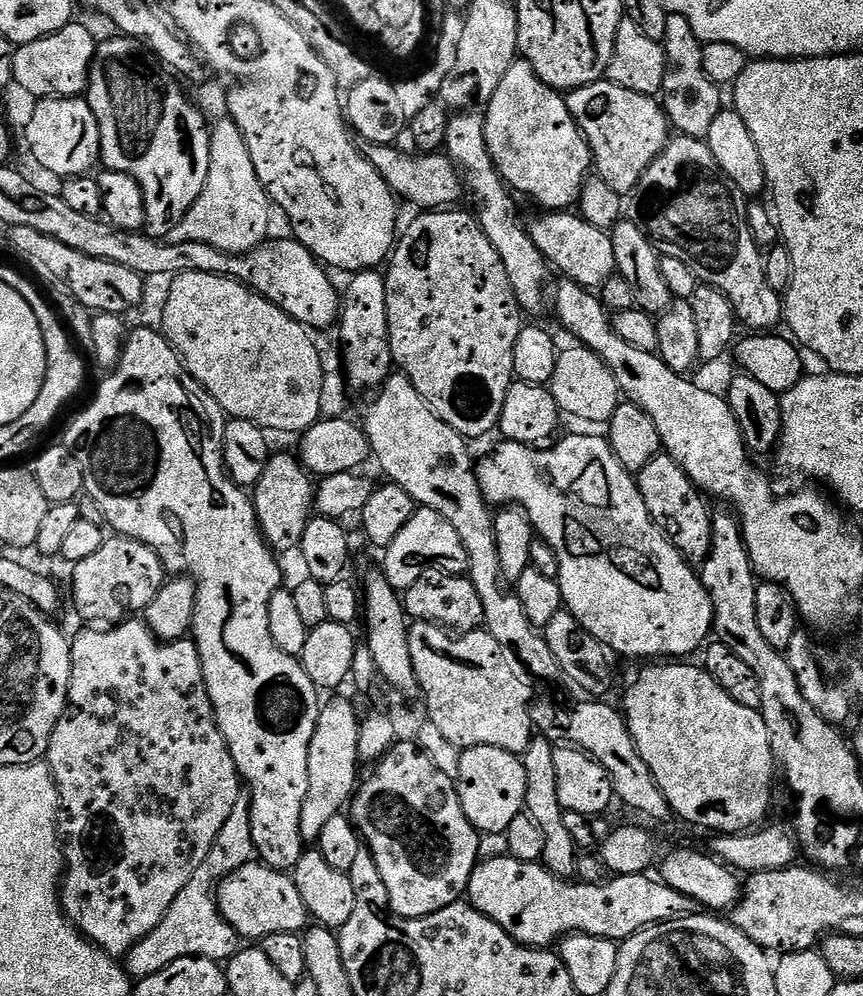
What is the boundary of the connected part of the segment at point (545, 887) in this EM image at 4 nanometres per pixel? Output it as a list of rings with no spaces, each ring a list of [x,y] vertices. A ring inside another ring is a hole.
[[[499,856],[498,858],[490,858],[489,860],[480,860],[477,863],[475,870],[470,874],[470,882],[468,883],[468,890],[466,893],[467,903],[472,907],[477,908],[482,914],[486,914],[486,918],[490,918],[494,922],[498,922],[498,926],[502,926],[502,930],[506,930],[506,934],[510,934],[510,938],[514,938],[523,944],[526,948],[542,948],[545,950],[551,949],[553,945],[564,939],[565,936],[570,936],[581,932],[582,934],[590,934],[594,938],[602,938],[603,940],[610,940],[613,942],[623,942],[628,940],[634,934],[638,934],[642,930],[646,930],[655,924],[665,924],[667,920],[681,920],[684,916],[691,916],[697,911],[698,905],[696,901],[686,898],[686,894],[678,894],[678,890],[674,890],[670,886],[666,886],[663,880],[653,878],[651,875],[641,874],[638,876],[618,876],[613,875],[611,878],[604,881],[603,884],[581,884],[573,882],[568,878],[561,878],[555,876],[551,870],[545,868],[543,863],[537,862],[531,864],[530,862],[522,862],[513,856]]]

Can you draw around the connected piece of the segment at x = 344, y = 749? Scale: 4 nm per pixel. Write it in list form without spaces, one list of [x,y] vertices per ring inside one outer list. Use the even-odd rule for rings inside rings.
[[[332,700],[321,707],[318,726],[314,726],[314,738],[310,738],[308,773],[310,787],[306,790],[306,802],[302,802],[302,838],[305,845],[317,843],[330,818],[341,815],[356,795],[358,779],[356,768],[361,767],[358,754],[358,734],[361,717],[348,700]]]

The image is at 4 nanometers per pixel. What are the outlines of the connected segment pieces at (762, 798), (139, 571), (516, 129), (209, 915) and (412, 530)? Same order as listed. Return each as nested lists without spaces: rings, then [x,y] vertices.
[[[656,662],[653,668],[644,668],[636,676],[636,681],[624,692],[624,704],[622,711],[624,720],[628,724],[630,734],[634,738],[634,746],[638,746],[638,754],[642,754],[642,762],[650,766],[650,774],[654,774],[654,782],[662,790],[668,805],[672,807],[677,817],[681,816],[688,824],[697,824],[700,828],[709,828],[712,834],[735,834],[755,829],[765,823],[764,815],[772,804],[772,768],[774,769],[774,757],[772,755],[772,743],[770,734],[766,730],[766,722],[759,710],[750,706],[742,706],[742,702],[734,702],[718,682],[703,667],[696,668],[692,662]]]
[[[119,534],[113,535],[111,538],[105,539],[102,546],[98,546],[98,551],[94,554],[90,554],[90,558],[82,558],[82,562],[78,562],[71,569],[72,571],[72,604],[76,607],[76,612],[81,616],[82,619],[88,620],[84,622],[91,622],[96,626],[111,626],[114,624],[119,624],[131,617],[133,614],[143,613],[144,607],[147,606],[149,602],[154,598],[154,594],[158,594],[158,590],[164,584],[166,579],[166,573],[162,562],[158,558],[158,554],[150,546],[146,546],[142,542],[137,540],[132,540],[128,536],[122,536]]]
[[[517,58],[510,70],[506,70],[506,75],[502,77],[502,82],[498,82],[498,90],[494,90],[494,98],[490,98],[483,117],[490,158],[513,193],[521,197],[529,196],[534,203],[541,204],[541,209],[544,210],[568,210],[579,201],[584,181],[589,179],[594,168],[592,151],[588,149],[586,138],[576,125],[572,111],[568,109],[567,99],[556,89],[546,86],[542,78],[538,78],[534,66],[530,66],[528,60]]]
[[[242,794],[230,810],[230,818],[226,818],[226,826],[218,830],[218,838],[214,838],[214,846],[210,846],[208,860],[194,870],[194,878],[186,882],[182,894],[170,902],[170,910],[166,910],[166,918],[142,938],[128,951],[126,957],[126,971],[129,977],[143,978],[158,974],[158,970],[166,970],[174,962],[191,956],[201,956],[207,960],[227,962],[231,960],[235,952],[242,947],[241,937],[226,922],[226,918],[220,913],[220,907],[216,905],[216,890],[221,880],[225,880],[230,873],[236,872],[242,866],[253,863],[256,856],[256,847],[250,834],[250,800]]]
[[[417,507],[410,522],[398,530],[398,538],[390,542],[387,548],[383,549],[384,565],[382,571],[385,578],[398,590],[414,586],[422,574],[422,570],[433,572],[449,572],[452,576],[458,576],[468,571],[468,559],[466,558],[466,546],[462,546],[462,538],[458,538],[458,530],[429,508]]]

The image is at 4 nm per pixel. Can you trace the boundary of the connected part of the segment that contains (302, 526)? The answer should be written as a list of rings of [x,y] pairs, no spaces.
[[[295,455],[269,459],[262,478],[254,489],[256,517],[260,533],[277,553],[299,549],[300,539],[314,516],[314,480]]]

